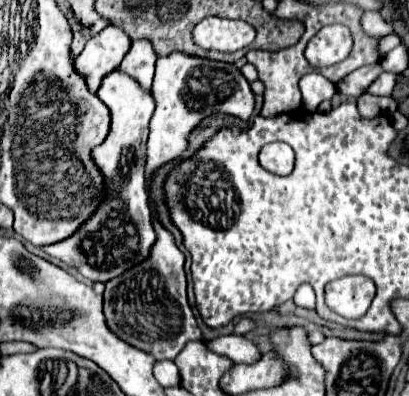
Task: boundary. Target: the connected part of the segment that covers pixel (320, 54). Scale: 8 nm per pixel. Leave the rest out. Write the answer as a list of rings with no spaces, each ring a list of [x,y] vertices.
[[[331,24],[319,30],[305,49],[305,58],[313,68],[337,64],[347,58],[351,50],[351,34],[347,26]]]

